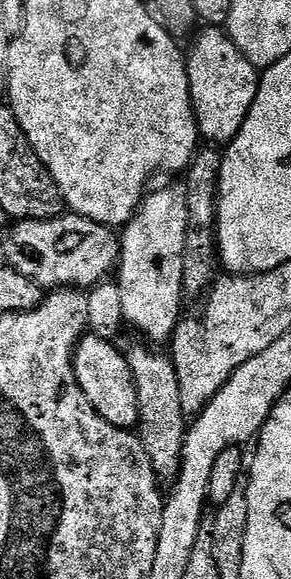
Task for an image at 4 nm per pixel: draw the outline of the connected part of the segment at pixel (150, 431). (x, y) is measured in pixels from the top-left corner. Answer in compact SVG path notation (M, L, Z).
M149 344L134 345L131 349L125 350L126 362L132 371L132 379L136 383L136 397L138 399L138 424L136 432L142 441L144 451L152 463L154 473L163 482L173 482L178 476L182 466L182 452L184 451L184 441L188 428L188 415L182 410L182 400L180 399L180 381L176 375L176 367L173 360L165 352L157 353L157 348Z

